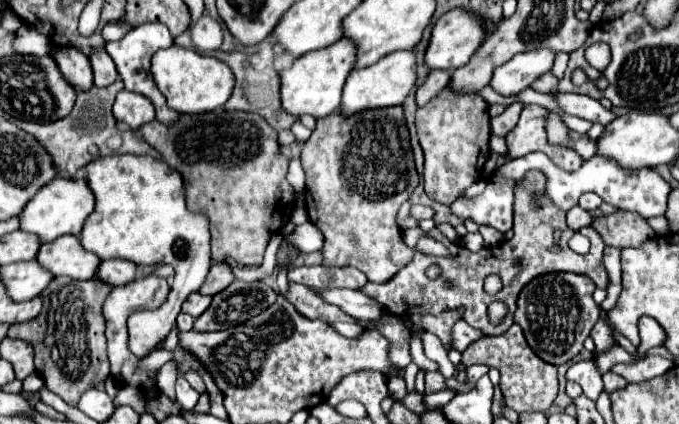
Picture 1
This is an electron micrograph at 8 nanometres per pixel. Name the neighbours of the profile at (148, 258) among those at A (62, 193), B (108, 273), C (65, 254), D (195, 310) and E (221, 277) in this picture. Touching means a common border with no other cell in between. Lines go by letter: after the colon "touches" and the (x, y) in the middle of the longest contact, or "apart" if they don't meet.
A: touches (94, 206)
B: touches (124, 259)
C: touches (87, 249)
D: touches (186, 298)
E: touches (206, 276)

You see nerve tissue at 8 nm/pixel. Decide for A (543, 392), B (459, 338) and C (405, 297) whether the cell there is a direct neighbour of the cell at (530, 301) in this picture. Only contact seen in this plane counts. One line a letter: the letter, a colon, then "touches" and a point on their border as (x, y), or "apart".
A: touches (532, 348)
B: apart
C: touches (548, 272)

